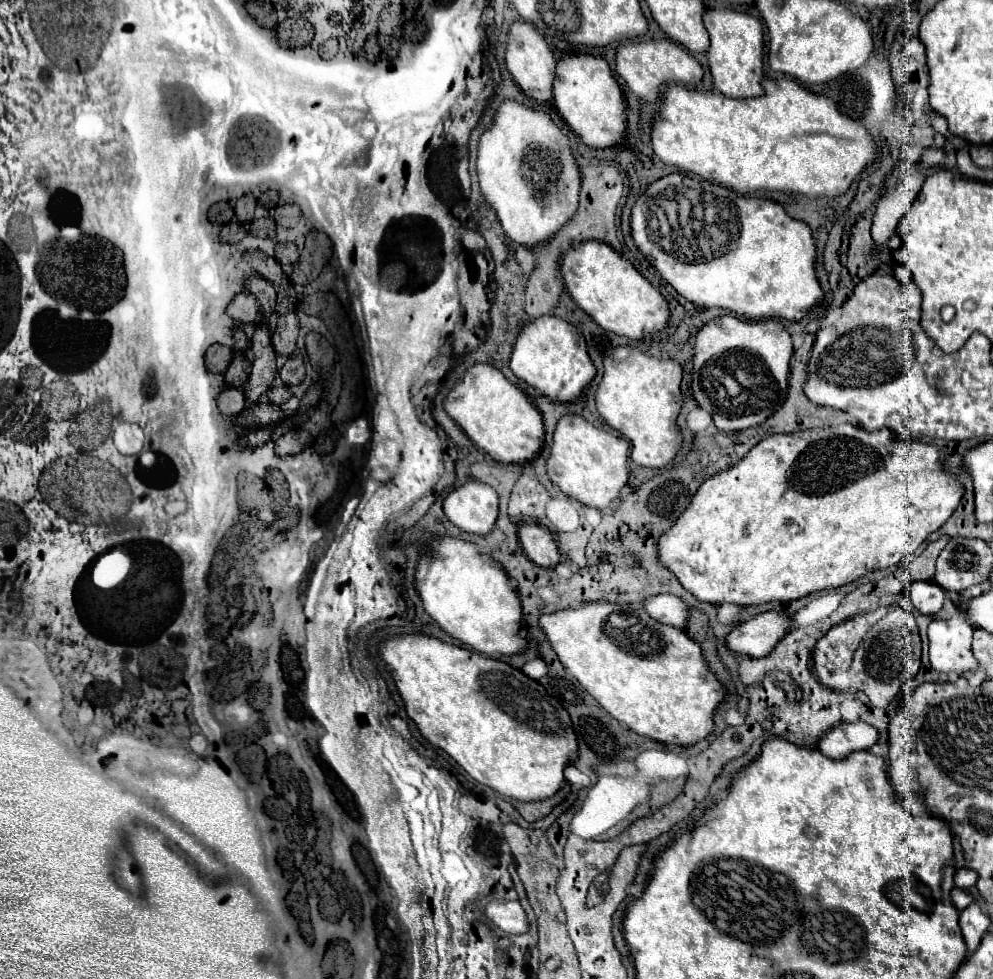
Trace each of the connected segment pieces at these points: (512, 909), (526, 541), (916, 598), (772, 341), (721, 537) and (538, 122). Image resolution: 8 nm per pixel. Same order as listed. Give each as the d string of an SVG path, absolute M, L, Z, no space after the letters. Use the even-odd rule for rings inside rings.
M493 900L485 908L485 918L499 926L505 934L523 934L527 932L525 910L517 900Z
M523 524L519 528L519 544L525 556L529 556L529 560L533 560L537 566L553 568L555 564L559 564L561 554L547 528L539 524Z
M919 580L911 584L911 600L921 614L937 614L945 604L945 592L933 580Z
M721 316L699 328L693 346L691 392L723 432L739 432L765 422L787 400L791 336L779 320L743 322ZM737 382L737 386L733 384Z
M839 424L835 428L827 428L821 432L813 432L811 440L801 440L797 434L791 436L767 436L757 446L749 450L749 454L739 460L735 466L731 466L725 472L719 472L705 480L703 486L695 492L691 498L691 504L681 512L681 516L675 520L673 528L663 532L657 540L657 560L665 564L667 570L671 570L681 586L689 590L697 600L709 602L715 606L721 606L725 602L733 602L739 606L759 606L769 602L789 604L793 600L799 600L803 596L809 596L819 590L835 590L845 584L851 584L875 570L885 570L893 564L899 564L907 554L915 552L921 542L931 534L937 532L953 514L953 510L959 506L963 494L963 486L957 478L947 476L939 462L939 448L933 444L925 444L919 440L901 442L891 438L889 430L877 430L877 432L865 432L859 426L851 424Z
M505 98L493 124L477 144L477 180L485 204L495 212L505 234L523 246L549 240L579 208L581 172L571 154L569 138L549 114Z

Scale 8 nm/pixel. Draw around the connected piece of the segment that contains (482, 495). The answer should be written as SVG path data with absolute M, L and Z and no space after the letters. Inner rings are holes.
M469 478L443 500L445 516L461 530L487 534L497 520L497 492L477 478Z

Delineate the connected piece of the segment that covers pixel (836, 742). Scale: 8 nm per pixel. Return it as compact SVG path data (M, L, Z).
M841 722L819 738L819 750L829 758L845 758L855 750L869 750L877 742L877 730L865 722Z

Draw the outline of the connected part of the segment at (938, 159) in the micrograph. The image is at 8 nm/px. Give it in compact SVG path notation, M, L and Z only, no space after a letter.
M927 148L925 152L923 152L923 162L921 162L921 166L939 166L941 162L945 160L945 152L941 150L941 148Z

